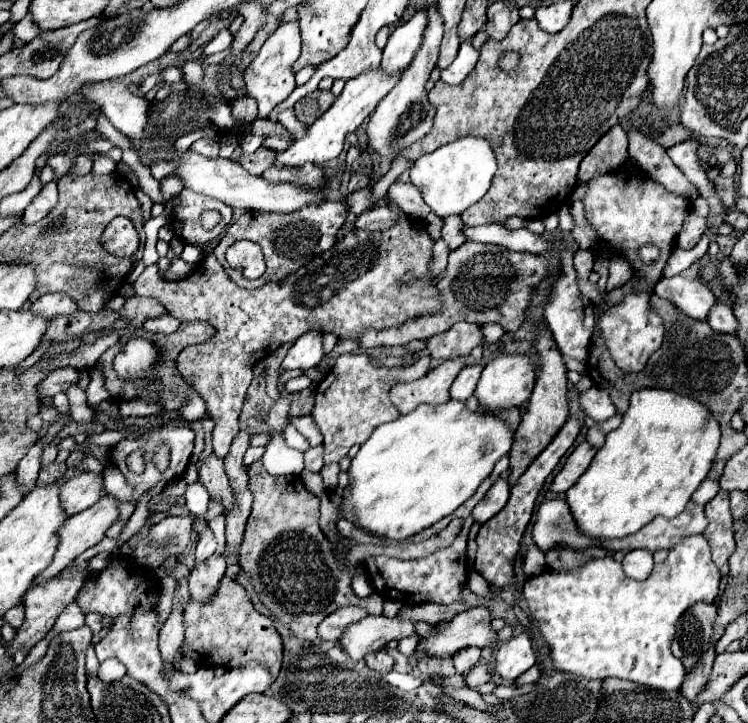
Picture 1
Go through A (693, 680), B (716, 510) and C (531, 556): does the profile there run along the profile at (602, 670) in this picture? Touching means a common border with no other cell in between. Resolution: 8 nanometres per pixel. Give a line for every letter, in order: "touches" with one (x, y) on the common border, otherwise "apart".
A: touches (683, 680)
B: touches (710, 555)
C: touches (537, 573)

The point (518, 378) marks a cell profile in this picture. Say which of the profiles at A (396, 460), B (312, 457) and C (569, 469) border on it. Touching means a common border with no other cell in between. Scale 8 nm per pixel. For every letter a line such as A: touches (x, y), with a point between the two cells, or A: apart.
A: touches (486, 413)
B: apart
C: apart

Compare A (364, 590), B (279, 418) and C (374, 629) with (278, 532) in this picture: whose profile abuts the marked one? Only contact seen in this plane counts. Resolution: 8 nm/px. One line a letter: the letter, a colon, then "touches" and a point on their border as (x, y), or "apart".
A: touches (353, 589)
B: touches (276, 475)
C: touches (375, 615)

